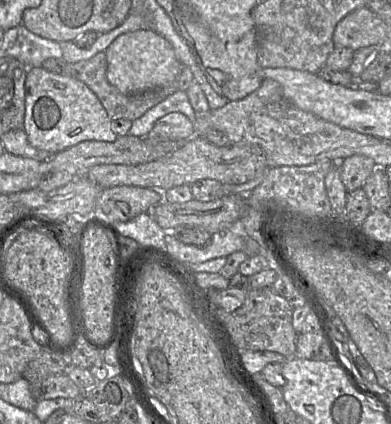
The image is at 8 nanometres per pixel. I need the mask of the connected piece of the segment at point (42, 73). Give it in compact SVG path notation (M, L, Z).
M42 67L28 69L22 129L33 147L57 154L83 141L114 142L118 135L112 130L111 122L99 98L80 80Z

